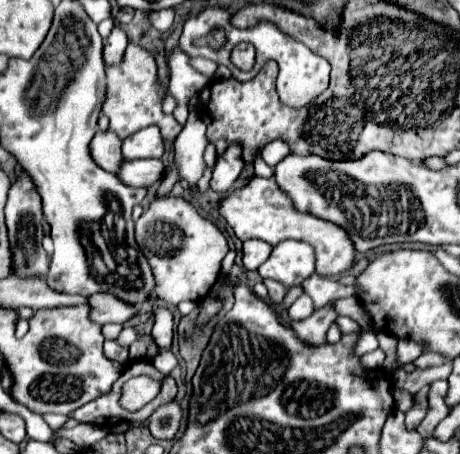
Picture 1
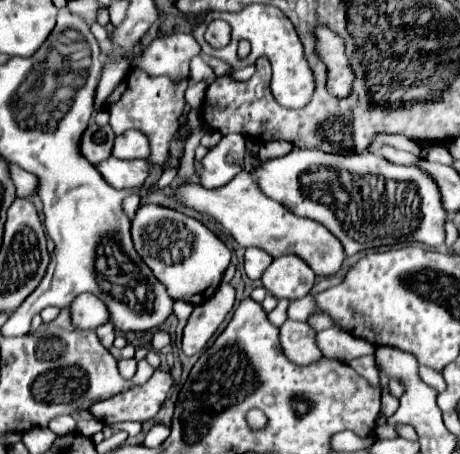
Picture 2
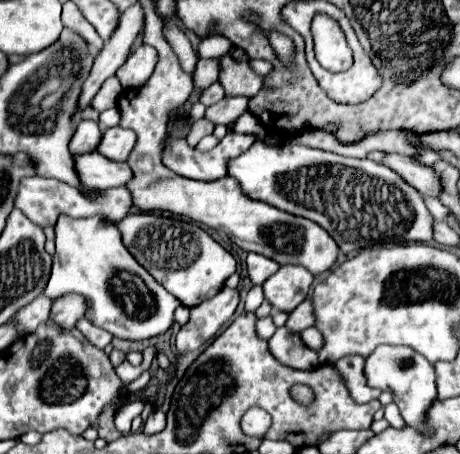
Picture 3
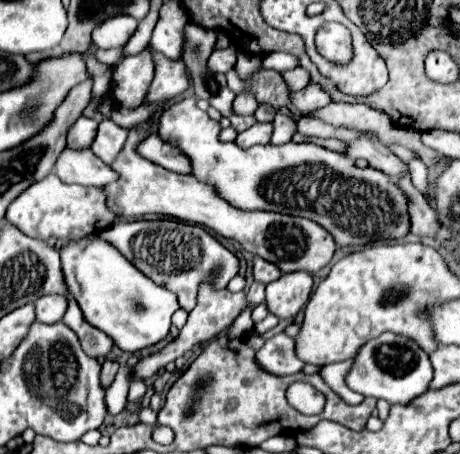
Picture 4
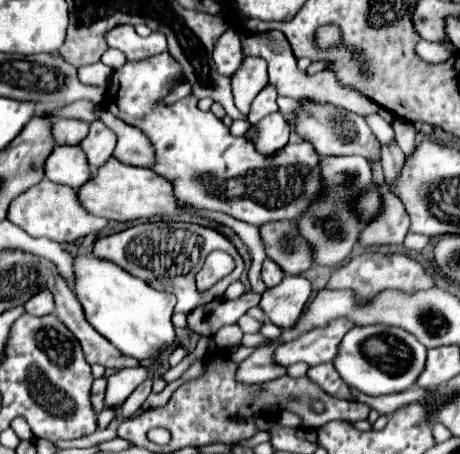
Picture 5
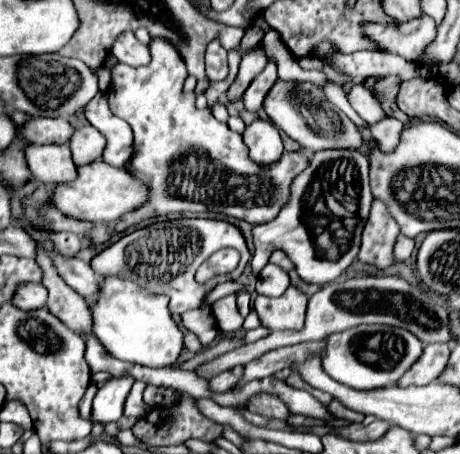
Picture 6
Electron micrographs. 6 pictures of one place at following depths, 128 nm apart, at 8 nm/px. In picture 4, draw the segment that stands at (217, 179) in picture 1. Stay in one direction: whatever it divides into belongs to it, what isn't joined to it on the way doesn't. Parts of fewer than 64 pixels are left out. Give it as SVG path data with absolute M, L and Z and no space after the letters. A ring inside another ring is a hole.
M270 122L268 124L254 124L248 130L240 132L236 136L234 144L238 144L240 148L250 148L254 144L268 144L270 136L272 136L272 130L274 130L274 126ZM150 134L138 148L138 152L148 158L150 162L162 166L162 168L168 168L172 172L178 172L178 174L190 174L192 172L192 164L188 160L188 156L184 156L180 152L180 148L172 146L170 142L162 140L158 134Z

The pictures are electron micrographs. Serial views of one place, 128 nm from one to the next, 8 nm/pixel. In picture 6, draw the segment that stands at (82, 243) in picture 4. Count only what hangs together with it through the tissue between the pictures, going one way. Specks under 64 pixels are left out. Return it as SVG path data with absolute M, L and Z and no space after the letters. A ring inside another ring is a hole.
M106 276L100 282L100 296L90 306L96 338L118 360L164 368L176 362L184 348L184 334L168 312L168 296L156 296L128 278Z

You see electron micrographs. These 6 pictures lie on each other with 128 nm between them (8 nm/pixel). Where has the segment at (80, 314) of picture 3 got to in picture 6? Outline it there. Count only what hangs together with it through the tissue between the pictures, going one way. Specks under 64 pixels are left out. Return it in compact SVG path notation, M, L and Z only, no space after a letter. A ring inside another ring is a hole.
M24 284L20 292L16 292L12 304L20 310L38 310L46 304L48 290L42 284Z

